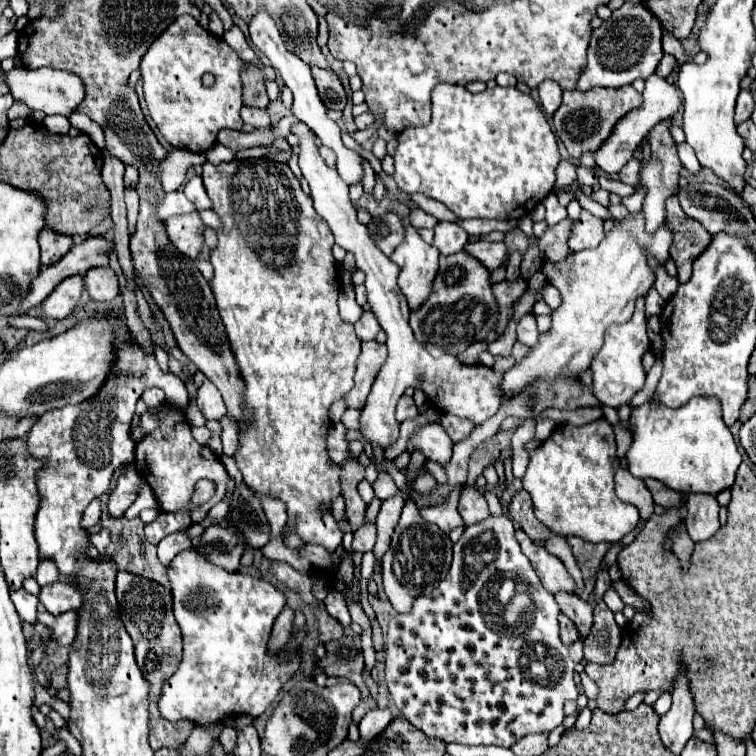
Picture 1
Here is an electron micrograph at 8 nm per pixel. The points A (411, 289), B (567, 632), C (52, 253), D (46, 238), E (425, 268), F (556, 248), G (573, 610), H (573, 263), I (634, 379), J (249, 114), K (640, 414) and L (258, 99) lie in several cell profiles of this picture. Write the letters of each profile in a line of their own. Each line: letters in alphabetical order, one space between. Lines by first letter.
A E
B
C D
F
G
H
I
J
K
L

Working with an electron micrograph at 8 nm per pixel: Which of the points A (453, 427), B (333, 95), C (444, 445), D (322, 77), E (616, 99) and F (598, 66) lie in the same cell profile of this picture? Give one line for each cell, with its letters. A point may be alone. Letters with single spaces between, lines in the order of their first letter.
A
B D
C
E
F

